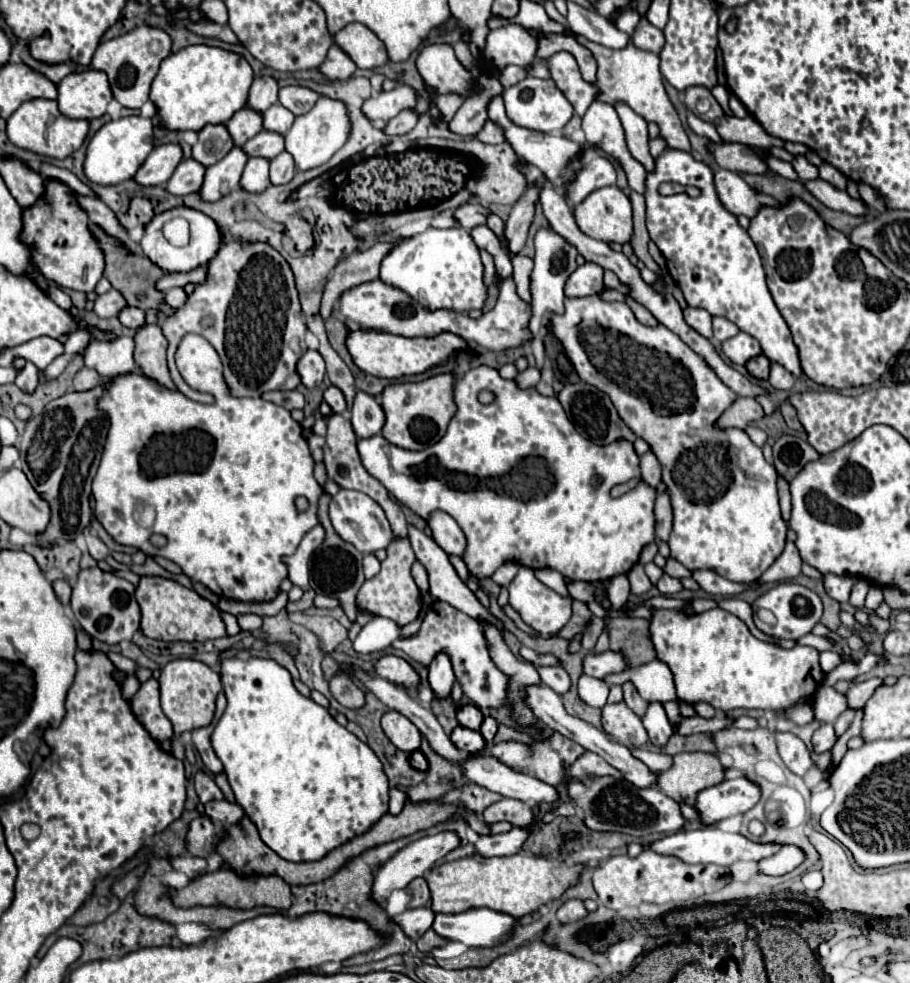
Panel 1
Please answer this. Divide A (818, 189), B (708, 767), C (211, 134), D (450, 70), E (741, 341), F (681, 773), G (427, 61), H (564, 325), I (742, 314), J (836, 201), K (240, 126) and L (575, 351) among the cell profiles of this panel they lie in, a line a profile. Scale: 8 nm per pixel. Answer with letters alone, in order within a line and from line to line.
A J
B F
C
D G
E
H L
I
K

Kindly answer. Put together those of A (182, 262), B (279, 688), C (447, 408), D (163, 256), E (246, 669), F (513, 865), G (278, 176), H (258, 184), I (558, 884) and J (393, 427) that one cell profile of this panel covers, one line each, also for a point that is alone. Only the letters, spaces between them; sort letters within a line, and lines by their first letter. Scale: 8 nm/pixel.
A D
B E
C J
F I
G
H

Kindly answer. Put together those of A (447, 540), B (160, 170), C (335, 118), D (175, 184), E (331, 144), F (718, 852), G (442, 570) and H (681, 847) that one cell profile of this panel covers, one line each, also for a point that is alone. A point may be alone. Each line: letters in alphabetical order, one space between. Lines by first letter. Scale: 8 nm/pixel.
A
B
C E
D
F H
G

